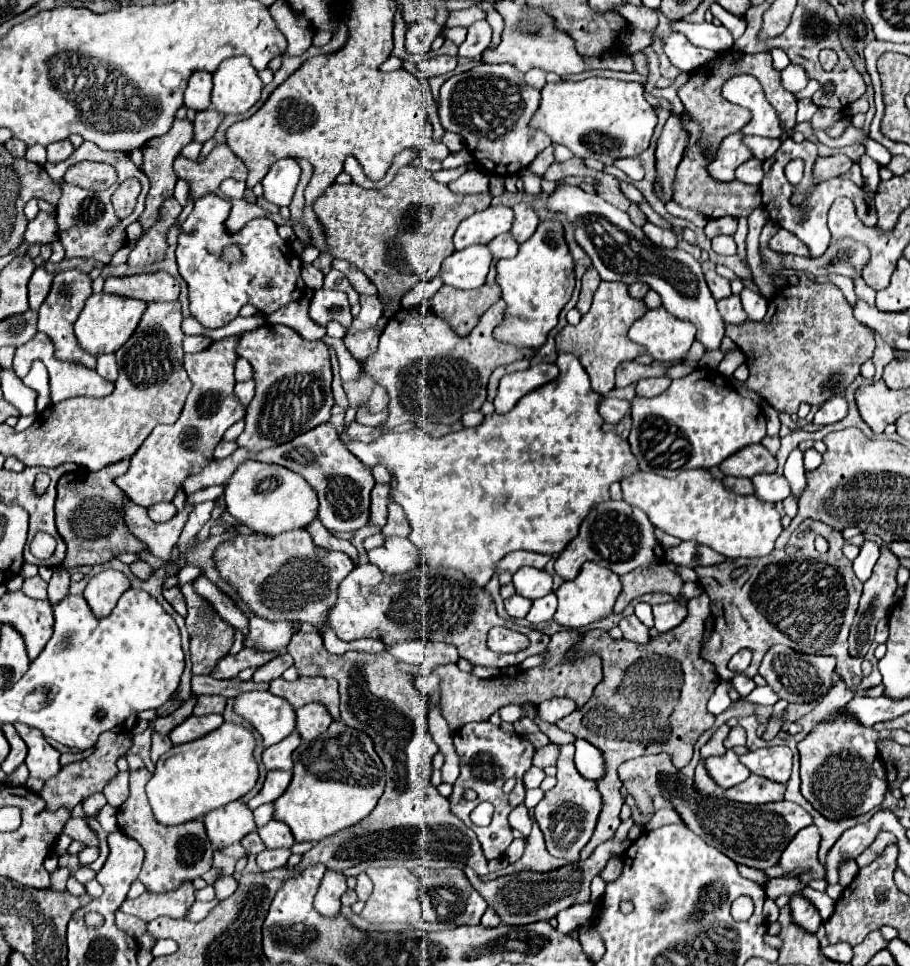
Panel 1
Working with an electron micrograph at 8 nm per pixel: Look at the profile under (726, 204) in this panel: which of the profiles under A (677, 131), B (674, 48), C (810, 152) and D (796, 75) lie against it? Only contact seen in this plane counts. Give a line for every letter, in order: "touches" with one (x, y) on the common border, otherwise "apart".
A: touches (682, 155)
B: touches (711, 59)
C: touches (761, 195)
D: touches (783, 86)

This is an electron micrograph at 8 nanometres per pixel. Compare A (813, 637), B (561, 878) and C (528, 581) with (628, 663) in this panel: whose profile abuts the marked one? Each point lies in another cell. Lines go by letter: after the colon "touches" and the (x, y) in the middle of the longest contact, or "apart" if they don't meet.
A: touches (707, 661)
B: touches (595, 848)
C: apart

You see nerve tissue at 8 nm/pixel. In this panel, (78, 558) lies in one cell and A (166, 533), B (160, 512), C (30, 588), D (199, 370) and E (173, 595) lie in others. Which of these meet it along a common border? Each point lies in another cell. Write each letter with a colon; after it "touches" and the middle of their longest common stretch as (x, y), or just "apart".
A: touches (130, 530)
B: apart
C: apart
D: touches (120, 488)
E: apart

